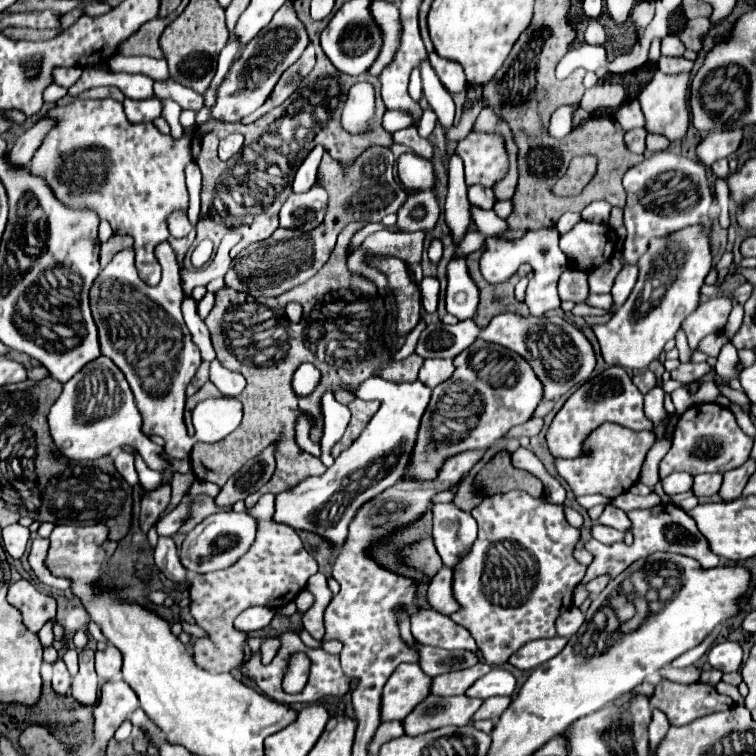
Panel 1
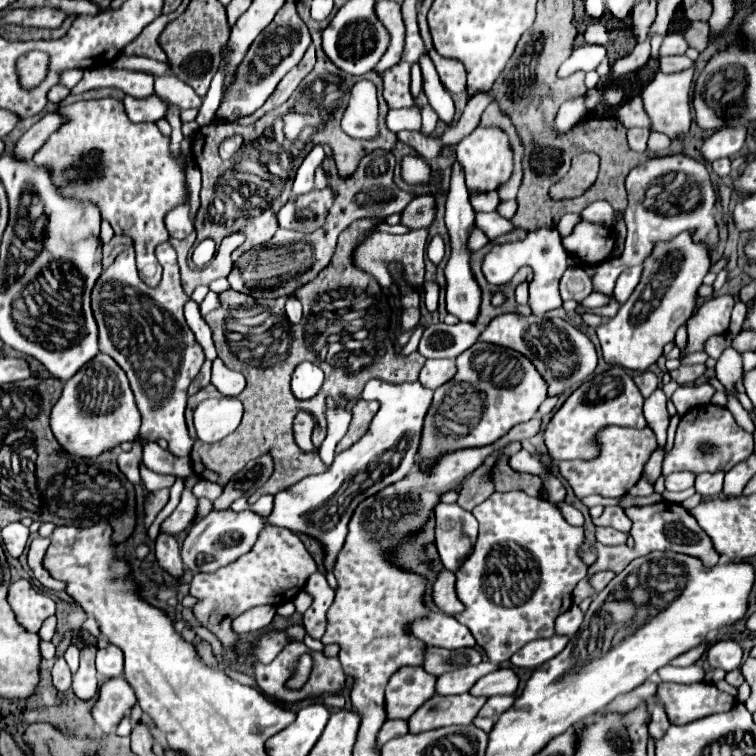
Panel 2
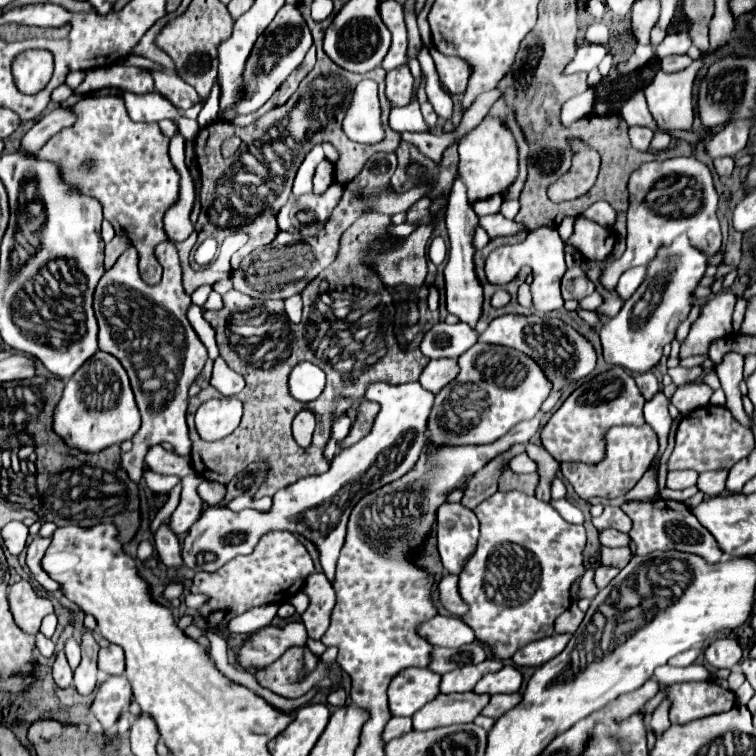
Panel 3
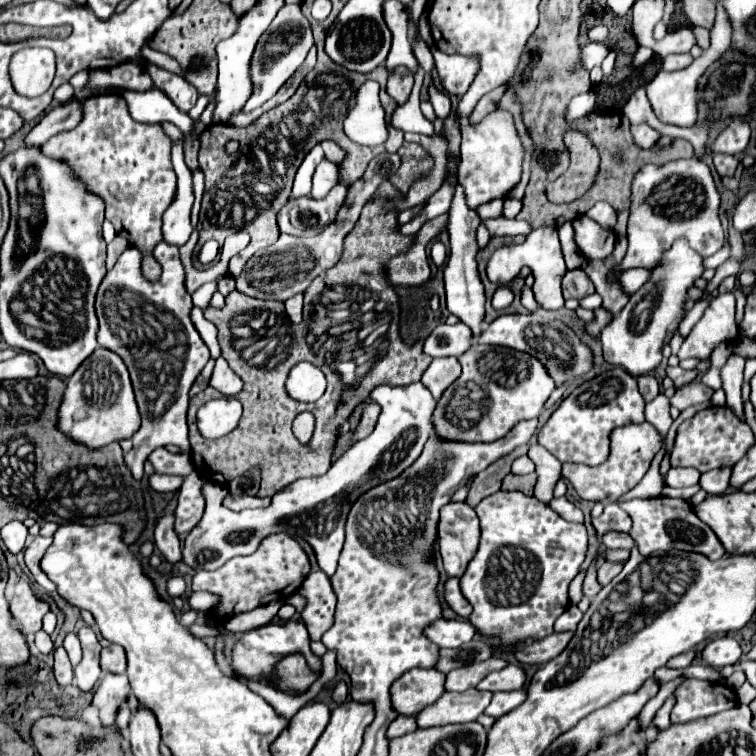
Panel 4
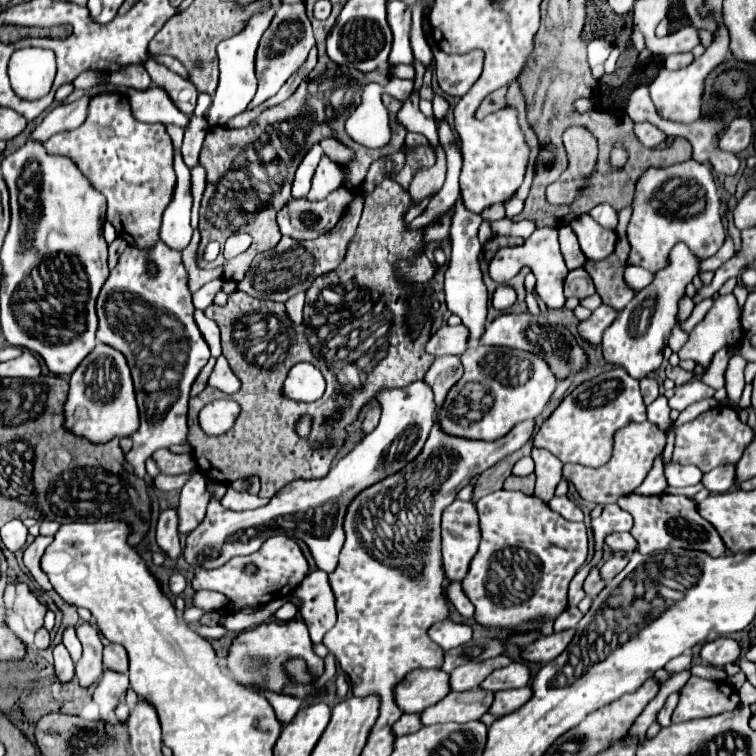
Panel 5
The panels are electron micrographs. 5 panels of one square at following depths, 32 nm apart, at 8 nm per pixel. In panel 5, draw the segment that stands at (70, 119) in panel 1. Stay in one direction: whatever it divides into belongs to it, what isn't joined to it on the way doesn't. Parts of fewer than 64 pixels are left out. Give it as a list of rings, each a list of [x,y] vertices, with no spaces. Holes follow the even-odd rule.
[[[108,92],[90,100],[88,116],[82,126],[52,136],[44,148],[52,156],[68,156],[90,180],[92,188],[106,196],[106,220],[112,222],[118,234],[128,236],[138,248],[152,248],[160,240],[162,212],[170,204],[176,188],[172,140],[164,124],[134,120],[124,94]]]

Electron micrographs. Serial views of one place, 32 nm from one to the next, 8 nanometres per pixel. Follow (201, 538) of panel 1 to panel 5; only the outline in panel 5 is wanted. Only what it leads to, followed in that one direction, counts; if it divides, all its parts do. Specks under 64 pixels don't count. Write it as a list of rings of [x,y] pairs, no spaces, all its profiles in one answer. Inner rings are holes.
[[[414,382],[406,388],[382,388],[376,392],[376,402],[382,408],[382,416],[372,434],[364,436],[354,450],[338,460],[324,478],[318,480],[294,480],[284,486],[268,506],[256,510],[234,512],[221,504],[227,491],[222,483],[208,484],[212,494],[204,520],[186,538],[184,558],[190,566],[206,570],[220,568],[234,556],[246,556],[260,548],[260,544],[272,534],[286,534],[304,540],[312,550],[316,566],[330,574],[338,564],[338,554],[344,544],[344,516],[350,502],[358,492],[374,486],[376,482],[398,474],[408,462],[412,462],[434,426],[434,396],[424,382]]]

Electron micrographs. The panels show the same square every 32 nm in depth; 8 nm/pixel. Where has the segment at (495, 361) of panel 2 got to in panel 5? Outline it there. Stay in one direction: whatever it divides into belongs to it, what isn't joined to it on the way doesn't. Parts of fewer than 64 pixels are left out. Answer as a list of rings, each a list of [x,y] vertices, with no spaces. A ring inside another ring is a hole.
[[[472,344],[460,360],[464,374],[448,390],[444,404],[436,414],[438,426],[448,436],[486,442],[498,440],[518,422],[540,416],[556,388],[548,364],[532,352]]]

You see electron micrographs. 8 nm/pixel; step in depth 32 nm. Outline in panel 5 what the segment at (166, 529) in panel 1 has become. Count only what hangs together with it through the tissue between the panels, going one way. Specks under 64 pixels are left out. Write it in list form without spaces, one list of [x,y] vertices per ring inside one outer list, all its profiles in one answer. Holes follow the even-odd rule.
[[[198,472],[192,474],[180,492],[180,504],[176,508],[178,532],[188,534],[198,526],[198,522],[204,518],[208,500],[210,500],[210,494],[206,492],[204,476]]]

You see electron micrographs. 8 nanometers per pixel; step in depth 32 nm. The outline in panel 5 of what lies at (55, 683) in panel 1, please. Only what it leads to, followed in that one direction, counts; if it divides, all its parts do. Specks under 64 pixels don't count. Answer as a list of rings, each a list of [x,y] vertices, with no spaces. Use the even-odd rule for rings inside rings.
[[[62,644],[54,646],[54,668],[56,668],[56,676],[62,684],[68,684],[74,678],[74,664],[70,660],[68,650]]]

